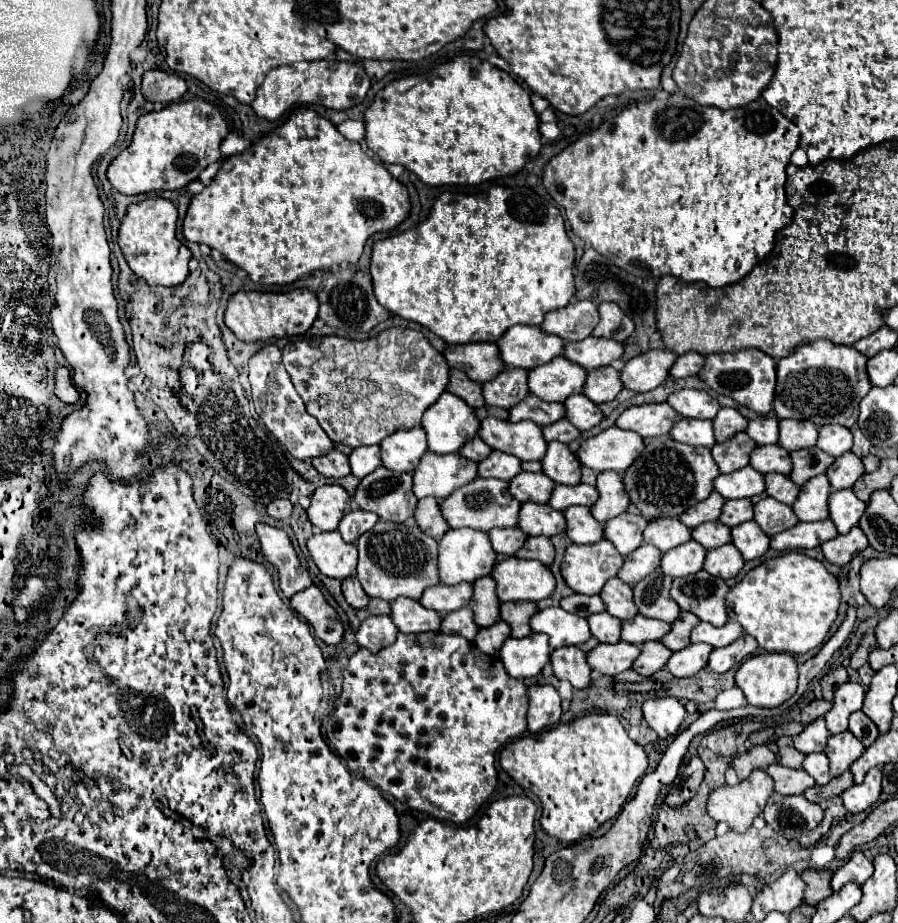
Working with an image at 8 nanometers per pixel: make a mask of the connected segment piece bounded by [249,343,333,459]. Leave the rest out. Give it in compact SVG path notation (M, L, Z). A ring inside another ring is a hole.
M269 343L261 347L249 359L249 383L253 389L255 411L267 425L267 429L287 447L287 451L297 459L311 459L333 449L333 441L321 431L321 425L313 415L307 413L303 399L293 389L293 383L281 363L281 351L277 345Z

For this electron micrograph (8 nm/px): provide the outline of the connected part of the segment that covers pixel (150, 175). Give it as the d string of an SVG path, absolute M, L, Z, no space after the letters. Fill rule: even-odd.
M205 99L177 101L161 111L151 111L137 121L133 141L107 167L107 179L123 195L139 195L159 189L183 189L209 165L221 159L219 145L227 135L227 123L215 105Z

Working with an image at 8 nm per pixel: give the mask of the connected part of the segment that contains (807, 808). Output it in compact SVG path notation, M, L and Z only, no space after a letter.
M773 793L763 809L765 823L777 833L787 839L797 839L803 833L815 829L823 819L823 809L803 795L779 795Z

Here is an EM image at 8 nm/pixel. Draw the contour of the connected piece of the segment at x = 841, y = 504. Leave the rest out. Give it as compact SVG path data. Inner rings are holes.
M851 489L835 491L829 495L829 519L835 523L841 535L857 525L863 511L865 503L859 501Z

